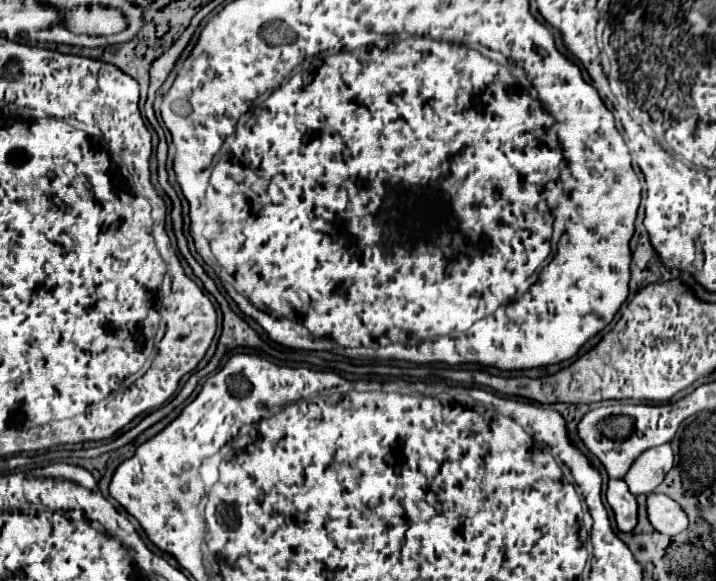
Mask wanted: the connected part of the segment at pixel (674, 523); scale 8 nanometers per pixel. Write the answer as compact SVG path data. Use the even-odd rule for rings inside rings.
M653 492L647 496L647 514L655 530L667 536L677 536L689 526L689 518L681 504L677 504L673 498L665 494Z

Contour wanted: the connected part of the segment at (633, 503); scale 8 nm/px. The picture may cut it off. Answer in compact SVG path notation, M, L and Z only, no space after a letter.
M609 480L607 502L613 508L617 528L621 532L633 532L633 528L637 524L637 500L629 492L629 488L623 480Z

